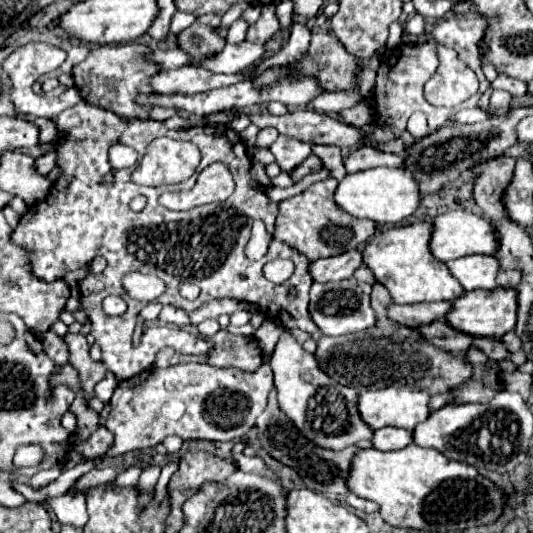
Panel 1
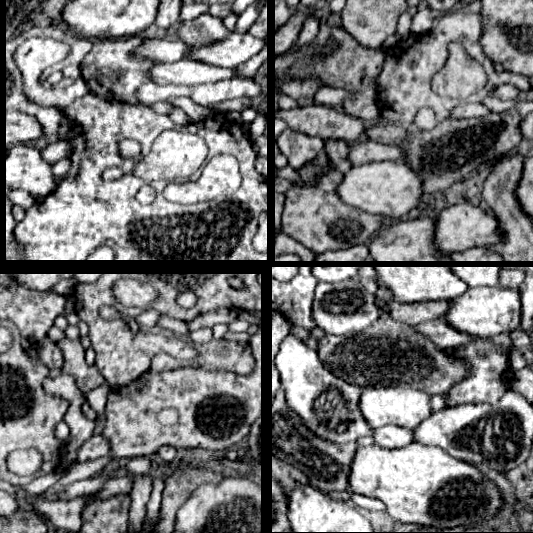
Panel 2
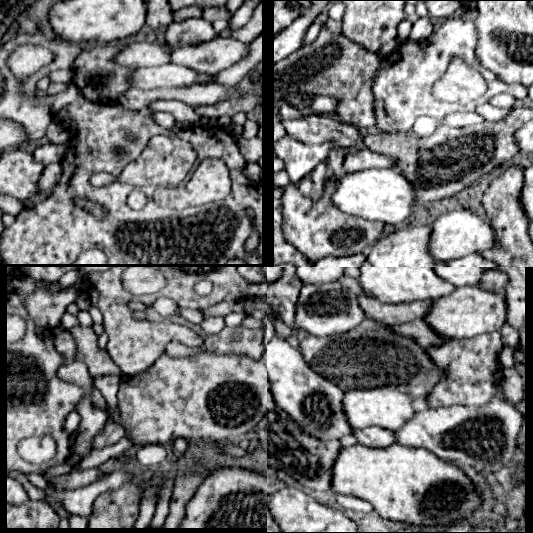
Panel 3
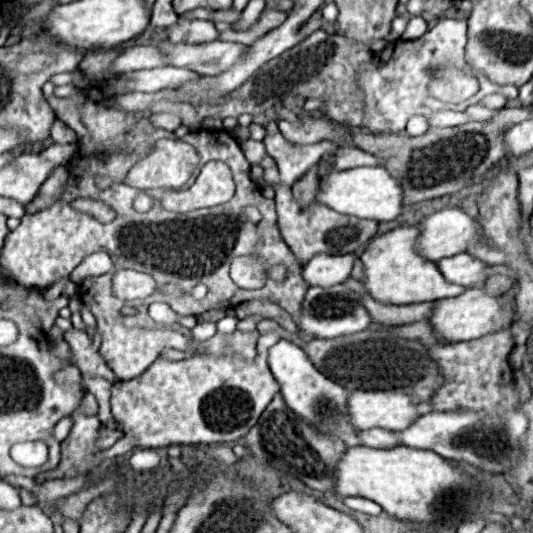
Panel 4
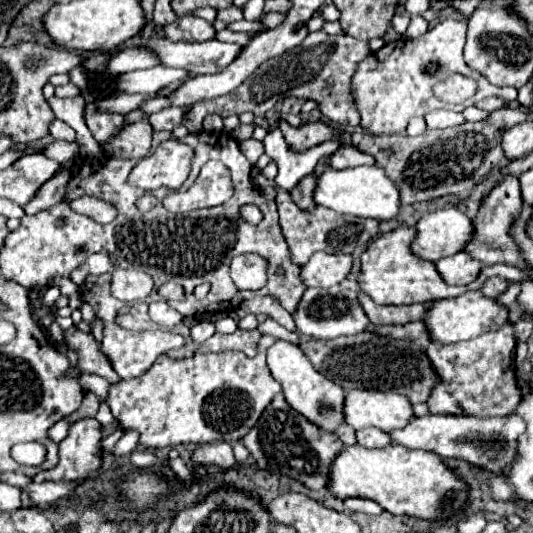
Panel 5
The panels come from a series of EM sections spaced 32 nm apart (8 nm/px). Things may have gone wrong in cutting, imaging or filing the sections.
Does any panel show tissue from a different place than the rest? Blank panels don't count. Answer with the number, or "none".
none

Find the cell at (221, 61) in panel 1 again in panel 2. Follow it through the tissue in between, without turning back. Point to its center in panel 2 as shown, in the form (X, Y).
(239, 48)

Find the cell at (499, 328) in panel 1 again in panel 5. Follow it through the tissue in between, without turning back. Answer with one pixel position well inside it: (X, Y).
(448, 321)

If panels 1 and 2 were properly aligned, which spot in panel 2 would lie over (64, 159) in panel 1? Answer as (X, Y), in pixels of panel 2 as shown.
(70, 152)

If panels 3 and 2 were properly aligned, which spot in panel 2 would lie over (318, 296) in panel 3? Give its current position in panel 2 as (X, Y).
(331, 295)

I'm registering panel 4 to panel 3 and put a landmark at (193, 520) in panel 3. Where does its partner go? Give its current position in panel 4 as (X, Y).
(186, 525)

